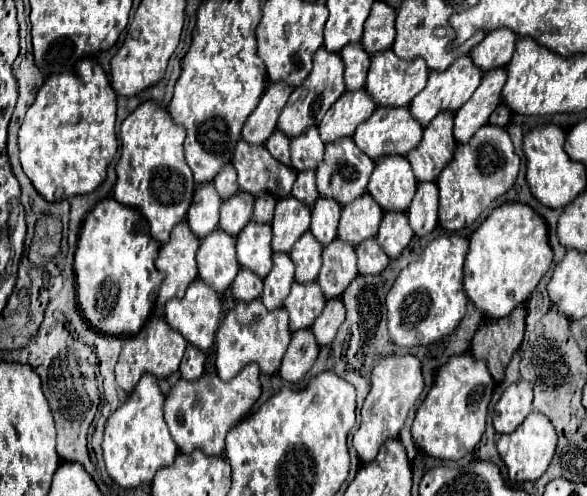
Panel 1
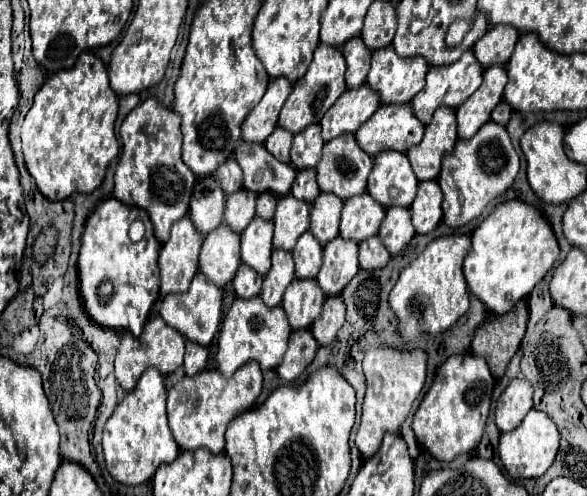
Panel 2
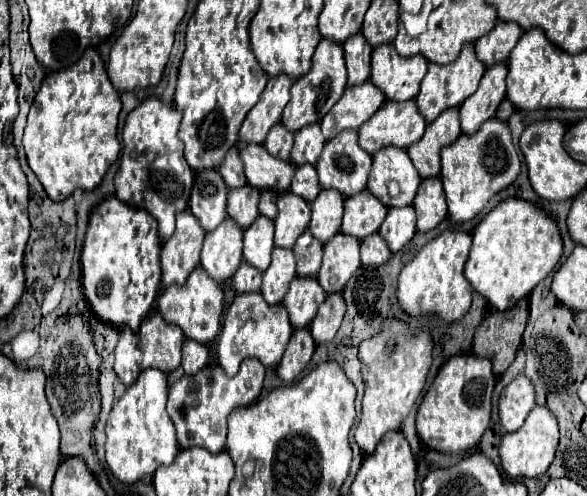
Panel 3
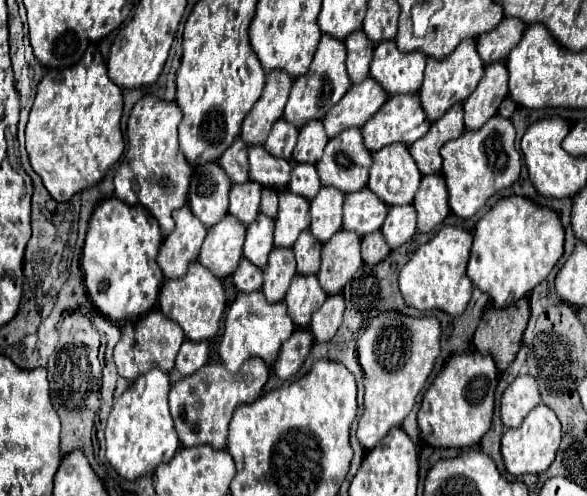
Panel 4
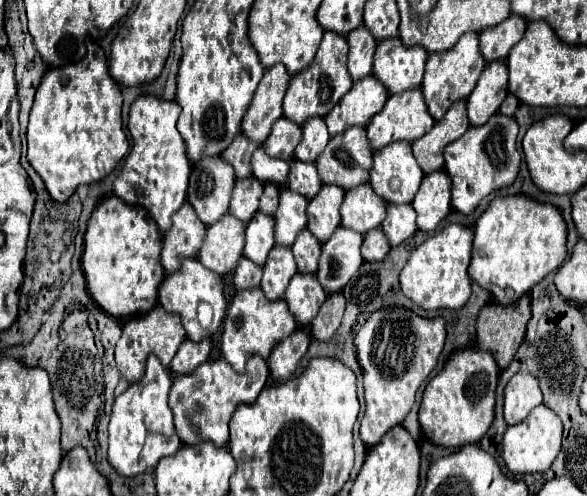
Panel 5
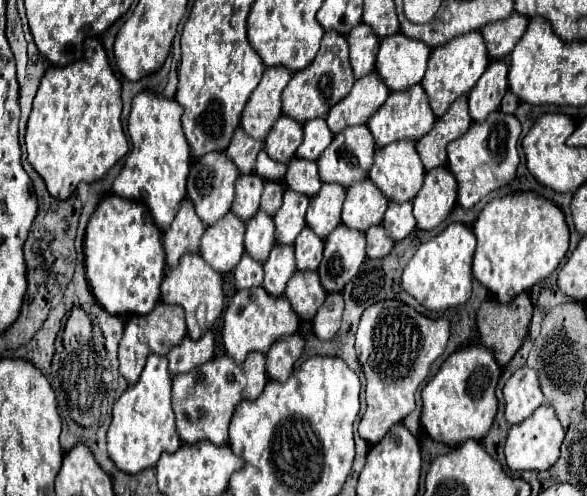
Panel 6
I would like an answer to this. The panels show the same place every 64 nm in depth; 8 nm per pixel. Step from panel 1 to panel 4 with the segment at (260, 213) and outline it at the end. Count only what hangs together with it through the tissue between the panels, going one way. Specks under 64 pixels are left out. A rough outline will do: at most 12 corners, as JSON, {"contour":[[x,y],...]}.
{"contour":[[262,188],[260,212],[274,218],[278,212],[278,192]]}

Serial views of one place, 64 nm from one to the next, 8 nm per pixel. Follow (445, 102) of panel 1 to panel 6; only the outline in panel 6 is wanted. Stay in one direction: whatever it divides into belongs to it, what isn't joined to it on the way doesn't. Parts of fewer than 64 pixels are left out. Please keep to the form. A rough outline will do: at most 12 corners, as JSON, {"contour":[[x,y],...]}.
{"contour":[[480,32],[432,50],[422,86],[442,116],[490,58]]}

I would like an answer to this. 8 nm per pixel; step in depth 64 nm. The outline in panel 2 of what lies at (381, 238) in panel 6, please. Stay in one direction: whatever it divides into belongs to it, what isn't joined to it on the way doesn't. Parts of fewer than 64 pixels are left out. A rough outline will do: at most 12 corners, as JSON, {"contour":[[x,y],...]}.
{"contour":[[378,236],[360,242],[360,268],[386,266],[390,254]]}

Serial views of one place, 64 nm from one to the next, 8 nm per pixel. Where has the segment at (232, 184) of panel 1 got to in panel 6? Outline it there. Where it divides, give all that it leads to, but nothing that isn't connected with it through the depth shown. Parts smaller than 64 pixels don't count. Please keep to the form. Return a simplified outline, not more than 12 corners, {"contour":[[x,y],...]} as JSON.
{"contour":[[238,126],[226,154],[240,174],[254,170],[262,140]]}

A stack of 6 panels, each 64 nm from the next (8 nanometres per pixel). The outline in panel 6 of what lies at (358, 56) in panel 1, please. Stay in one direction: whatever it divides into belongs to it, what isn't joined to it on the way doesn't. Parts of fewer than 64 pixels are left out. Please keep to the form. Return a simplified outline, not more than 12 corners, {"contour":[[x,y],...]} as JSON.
{"contour":[[364,22],[348,34],[356,78],[374,70],[380,38]]}

